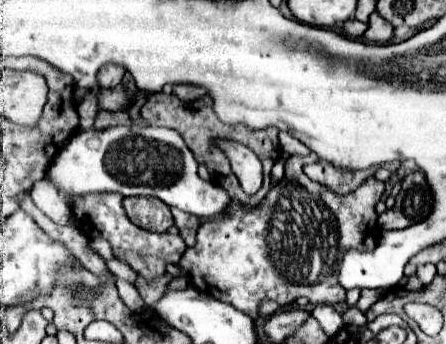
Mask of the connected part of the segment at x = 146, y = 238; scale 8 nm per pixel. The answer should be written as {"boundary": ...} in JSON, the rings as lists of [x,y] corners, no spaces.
{"boundary":[[[122,194],[80,196],[70,202],[70,208],[74,212],[76,224],[84,230],[86,236],[106,238],[112,244],[114,256],[120,258],[122,262],[130,264],[132,270],[136,270],[138,274],[142,274],[148,280],[164,274],[166,264],[178,264],[182,252],[186,250],[186,244],[180,238],[180,234],[170,234],[170,232],[156,234],[156,232],[146,232],[146,230],[134,226],[122,208]]]}

